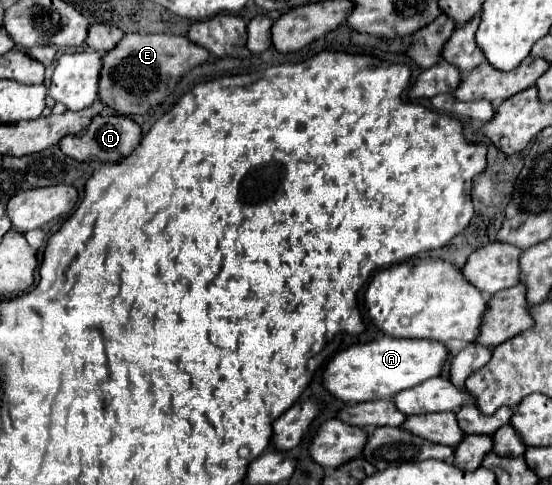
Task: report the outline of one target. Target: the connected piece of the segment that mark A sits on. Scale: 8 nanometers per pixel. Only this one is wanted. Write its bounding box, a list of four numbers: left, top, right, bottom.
[323,337,449,403]

